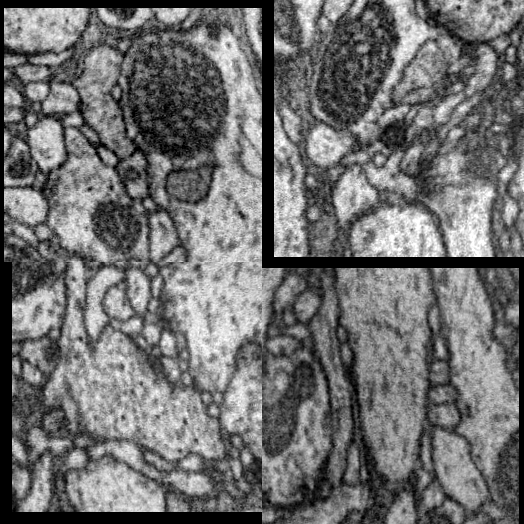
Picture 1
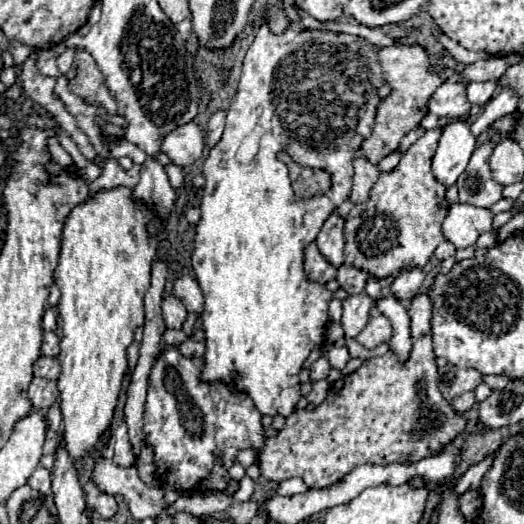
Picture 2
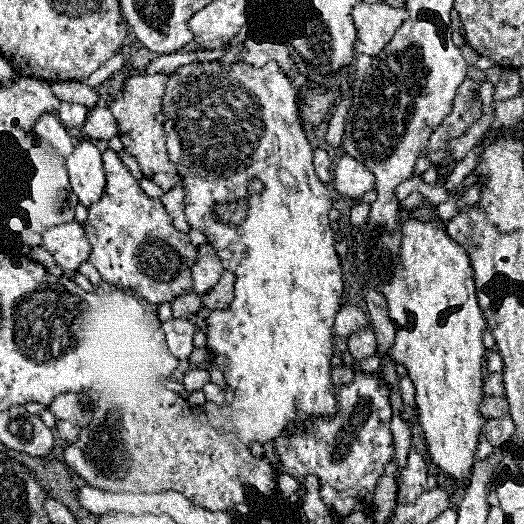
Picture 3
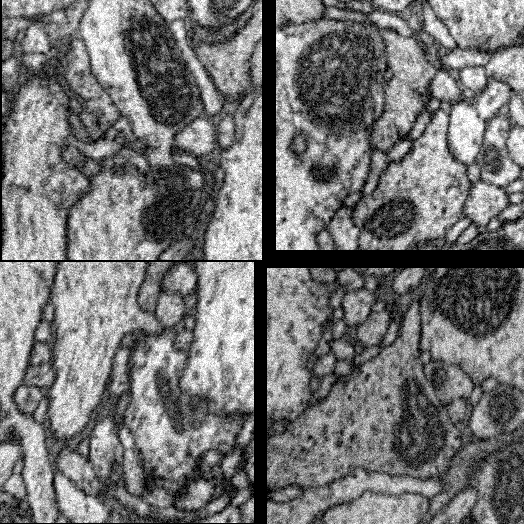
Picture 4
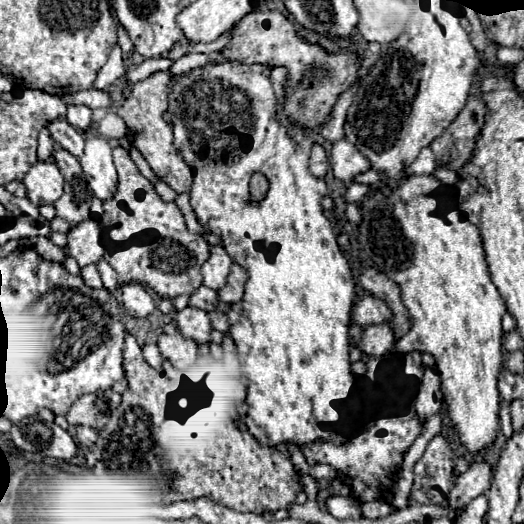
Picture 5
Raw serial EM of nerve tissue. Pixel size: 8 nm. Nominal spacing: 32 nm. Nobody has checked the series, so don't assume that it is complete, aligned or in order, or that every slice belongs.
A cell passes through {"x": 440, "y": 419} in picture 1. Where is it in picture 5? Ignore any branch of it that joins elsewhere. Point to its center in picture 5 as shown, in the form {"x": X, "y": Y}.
{"x": 521, "y": 412}

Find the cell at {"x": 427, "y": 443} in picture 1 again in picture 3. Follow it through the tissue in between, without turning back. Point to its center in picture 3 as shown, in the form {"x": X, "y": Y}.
{"x": 484, "y": 450}

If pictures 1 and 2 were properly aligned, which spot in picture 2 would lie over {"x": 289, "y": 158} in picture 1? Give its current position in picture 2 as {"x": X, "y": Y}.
{"x": 218, "y": 157}

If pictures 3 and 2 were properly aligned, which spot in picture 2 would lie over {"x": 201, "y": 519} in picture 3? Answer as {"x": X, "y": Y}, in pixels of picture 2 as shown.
{"x": 332, "y": 495}

